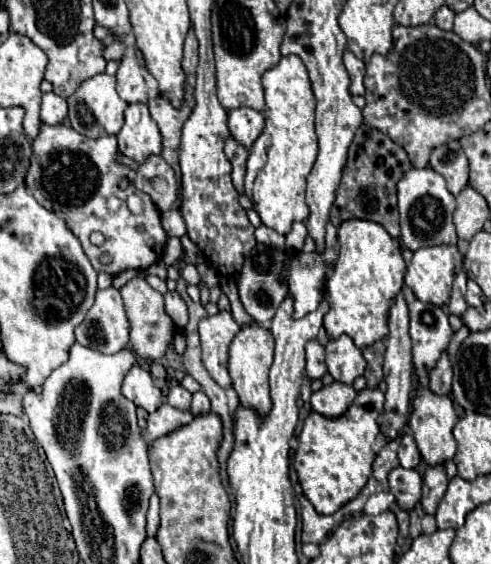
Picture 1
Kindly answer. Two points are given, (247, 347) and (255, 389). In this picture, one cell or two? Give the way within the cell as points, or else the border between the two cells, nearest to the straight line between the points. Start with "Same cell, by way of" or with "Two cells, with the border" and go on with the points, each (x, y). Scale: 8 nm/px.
Same cell, by way of (250, 369)

